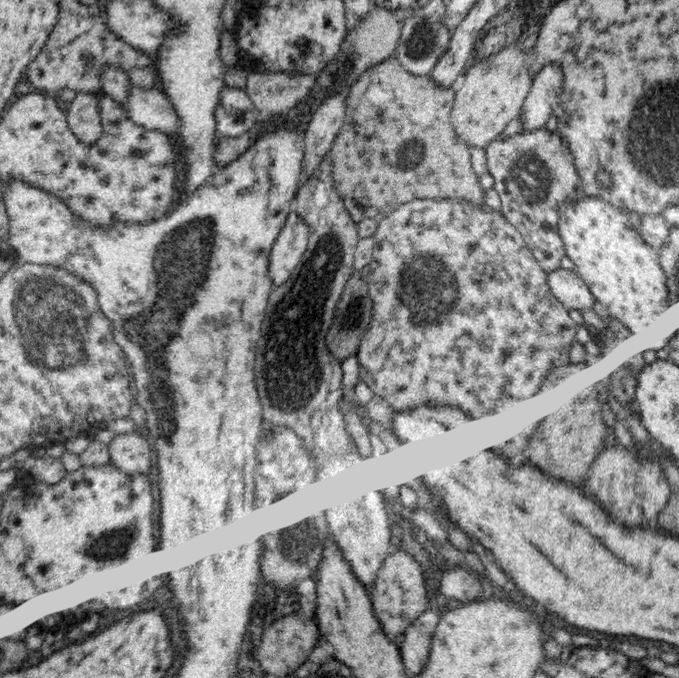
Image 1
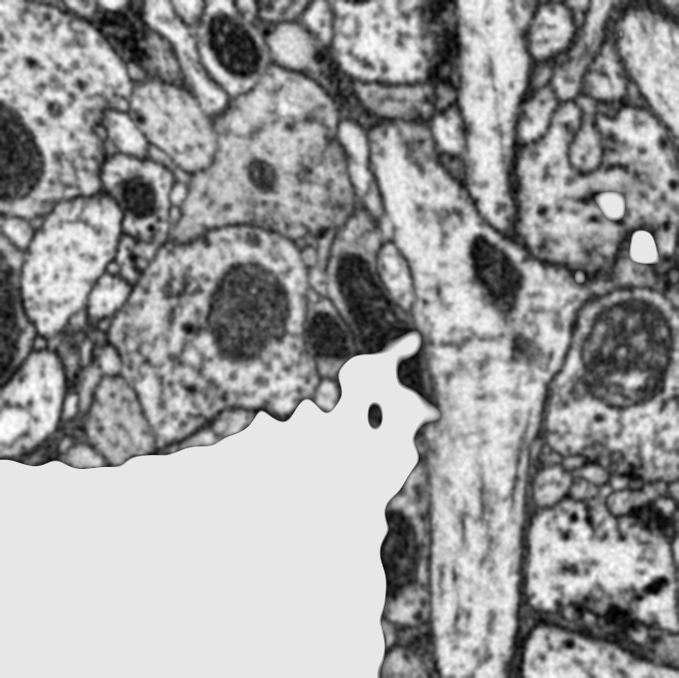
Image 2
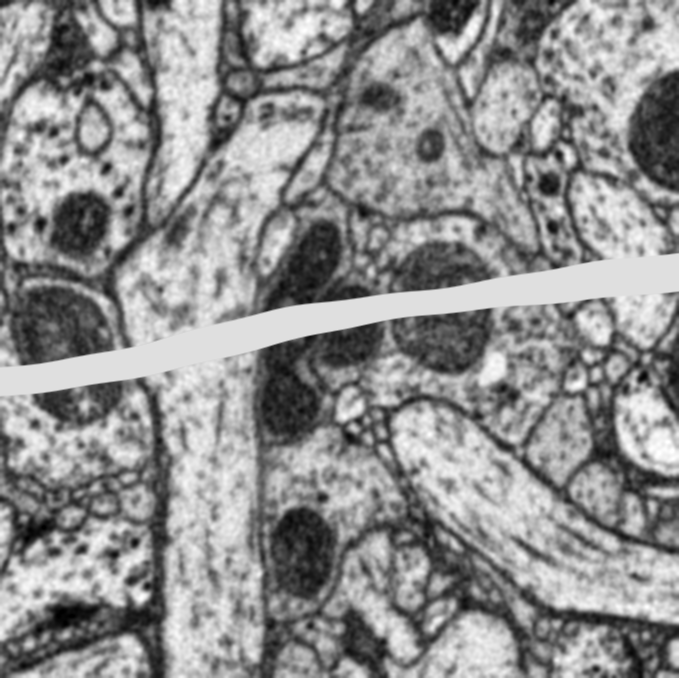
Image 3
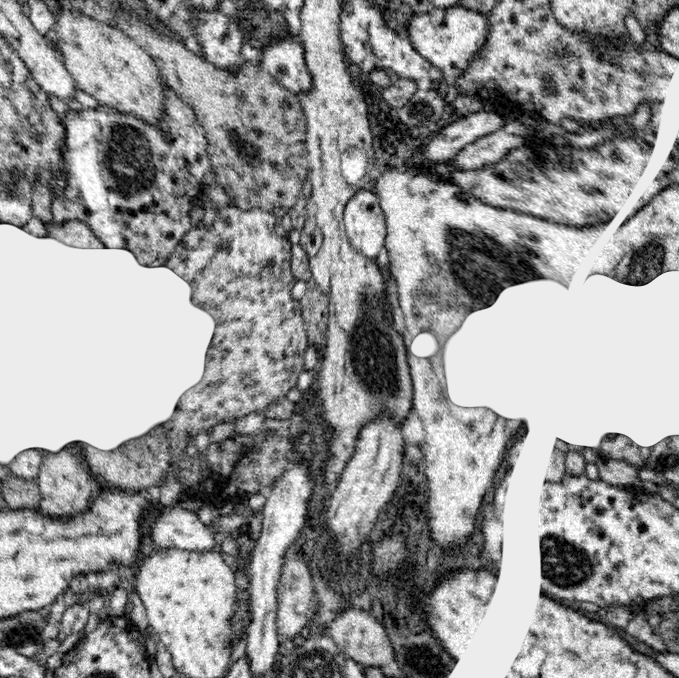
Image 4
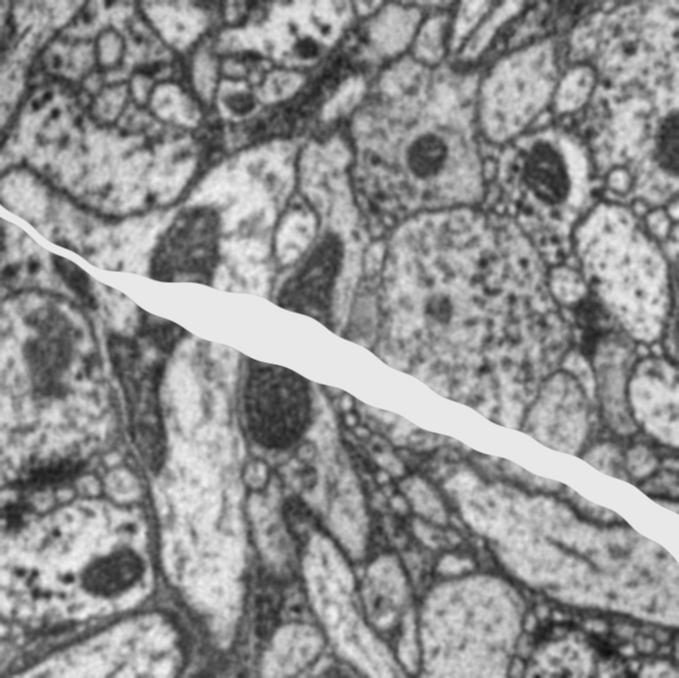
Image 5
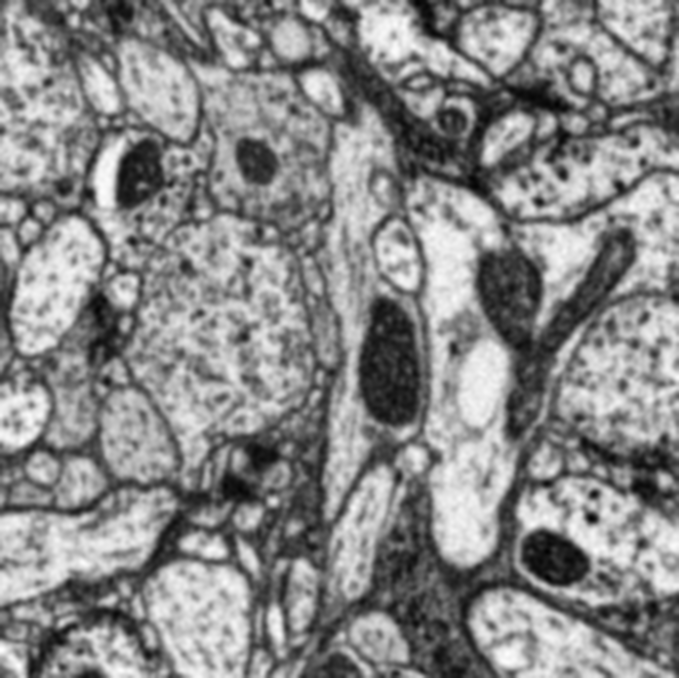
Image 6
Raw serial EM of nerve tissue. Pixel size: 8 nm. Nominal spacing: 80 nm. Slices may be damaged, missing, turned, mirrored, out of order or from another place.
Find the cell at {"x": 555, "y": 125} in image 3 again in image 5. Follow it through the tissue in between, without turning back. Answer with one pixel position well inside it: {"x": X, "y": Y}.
{"x": 574, "y": 90}

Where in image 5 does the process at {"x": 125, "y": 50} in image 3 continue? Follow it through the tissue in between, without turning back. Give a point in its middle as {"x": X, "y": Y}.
{"x": 169, "y": 102}

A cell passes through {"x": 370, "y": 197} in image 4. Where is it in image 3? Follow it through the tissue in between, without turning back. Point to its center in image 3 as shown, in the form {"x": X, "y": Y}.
{"x": 280, "y": 231}

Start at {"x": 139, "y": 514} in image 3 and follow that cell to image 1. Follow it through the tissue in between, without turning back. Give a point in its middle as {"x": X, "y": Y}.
{"x": 130, "y": 452}

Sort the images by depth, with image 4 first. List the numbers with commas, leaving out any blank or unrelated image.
4, 6, 5, 1, 2, 3

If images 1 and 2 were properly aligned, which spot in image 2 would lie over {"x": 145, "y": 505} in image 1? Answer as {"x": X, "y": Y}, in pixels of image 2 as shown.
{"x": 533, "y": 533}

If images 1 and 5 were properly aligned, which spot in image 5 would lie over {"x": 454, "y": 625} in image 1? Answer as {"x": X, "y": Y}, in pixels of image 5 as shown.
{"x": 441, "y": 607}

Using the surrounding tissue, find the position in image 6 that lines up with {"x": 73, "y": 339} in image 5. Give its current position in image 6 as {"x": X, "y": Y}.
{"x": 601, "y": 332}

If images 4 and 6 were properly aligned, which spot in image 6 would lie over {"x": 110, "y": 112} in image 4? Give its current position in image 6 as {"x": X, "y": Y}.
{"x": 143, "y": 121}

